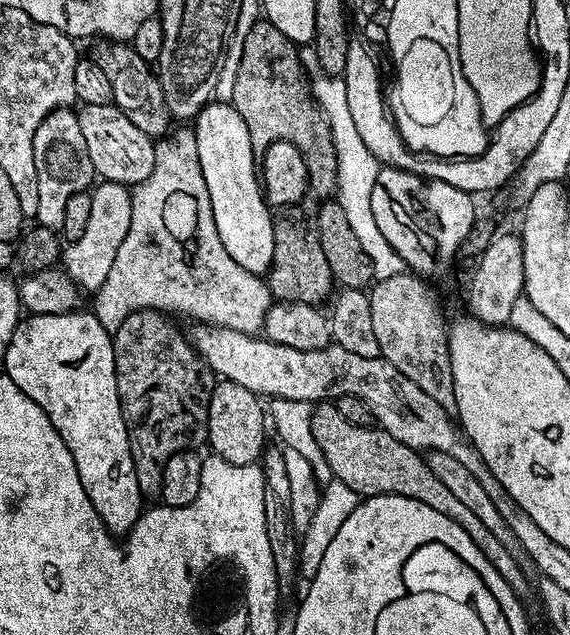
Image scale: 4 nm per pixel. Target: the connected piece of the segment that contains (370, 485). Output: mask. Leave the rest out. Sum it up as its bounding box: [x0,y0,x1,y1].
[312,400,535,600]

